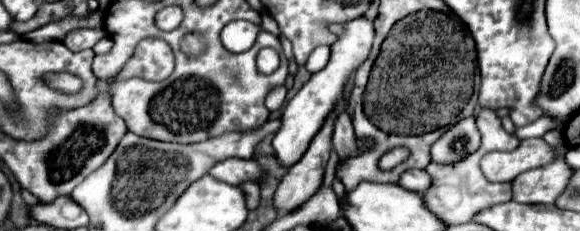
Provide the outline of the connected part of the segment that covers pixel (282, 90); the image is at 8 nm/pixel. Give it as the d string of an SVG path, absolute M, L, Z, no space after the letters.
M279 86L279 88L273 88L269 94L267 94L267 108L273 112L273 110L279 110L285 102L285 94L287 94L287 88L285 86Z

